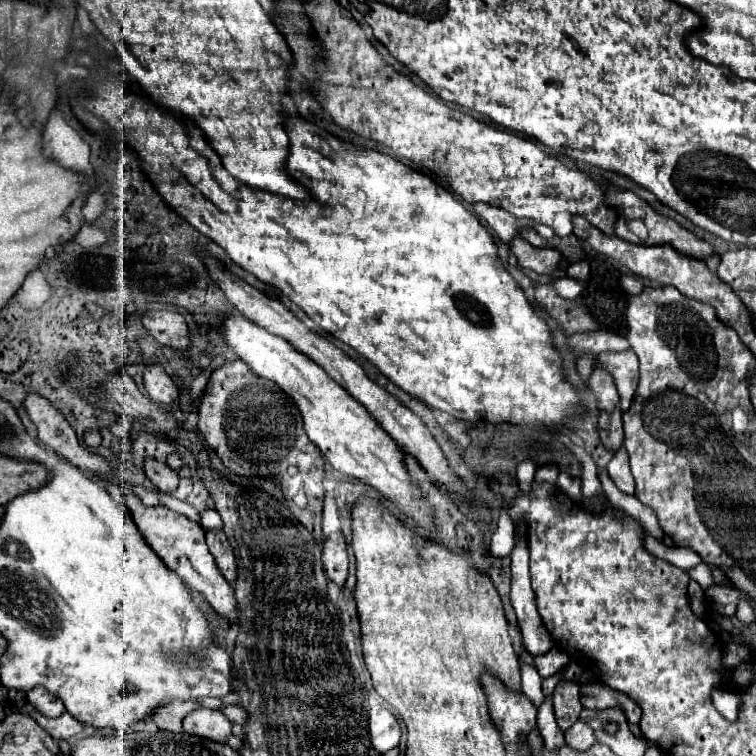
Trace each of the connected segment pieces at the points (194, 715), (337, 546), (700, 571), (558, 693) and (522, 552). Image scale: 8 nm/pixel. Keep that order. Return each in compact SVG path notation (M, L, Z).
M198 708L190 714L184 716L182 720L184 732L210 738L216 742L224 742L226 736L230 734L230 722L220 710L210 710L210 708Z
M334 532L326 538L322 548L322 568L336 586L344 586L348 576L348 556L342 532Z
M698 564L698 566L694 566L692 570L688 570L688 574L690 574L690 578L696 580L702 588L708 588L708 586L714 584L712 572L710 572L710 568L708 568L706 564Z
M574 680L558 682L552 694L554 714L562 730L568 730L580 716L582 702L580 702L580 686Z
M516 532L516 544L510 552L510 570L512 570L512 592L510 592L510 600L512 606L516 610L516 618L518 618L518 626L520 626L520 634L522 634L522 642L524 648L532 654L546 654L548 650L554 648L554 640L548 634L540 614L538 614L538 606L534 600L534 590L530 586L530 574L528 574L528 546L526 546L526 538Z

